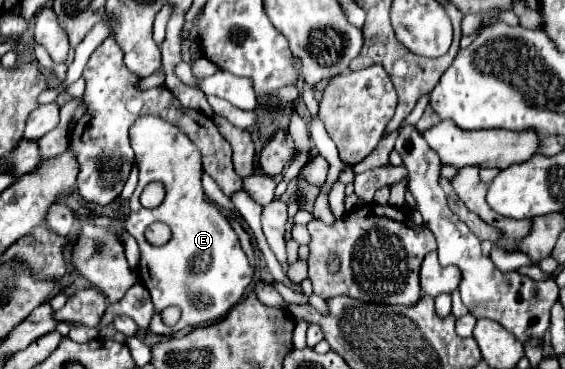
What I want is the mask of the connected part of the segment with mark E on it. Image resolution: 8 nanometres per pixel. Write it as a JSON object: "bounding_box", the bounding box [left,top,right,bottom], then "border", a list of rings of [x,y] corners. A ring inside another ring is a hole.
{"bounding_box":[126,116,254,336],"border":[[[158,116],[138,118],[130,128],[130,142],[136,152],[140,178],[130,198],[126,230],[140,246],[138,278],[148,288],[156,308],[150,330],[160,336],[170,336],[190,324],[210,324],[220,320],[240,302],[254,272],[226,216],[218,210],[218,206],[212,206],[206,200],[200,182],[202,160],[198,148],[186,138],[186,134]],[[156,180],[164,184],[166,196],[158,208],[150,210],[140,204],[140,194],[146,184]],[[154,222],[164,222],[172,228],[172,238],[164,246],[152,246],[146,242],[144,232]],[[168,306],[178,306],[182,310],[176,326],[166,326],[158,316],[158,312]]]}

